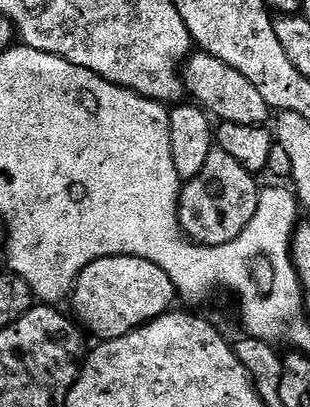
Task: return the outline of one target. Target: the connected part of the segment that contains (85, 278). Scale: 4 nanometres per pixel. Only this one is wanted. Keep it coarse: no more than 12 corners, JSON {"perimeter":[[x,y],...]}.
{"perimeter":[[101,257],[71,291],[75,319],[110,341],[167,313],[171,277]]}

